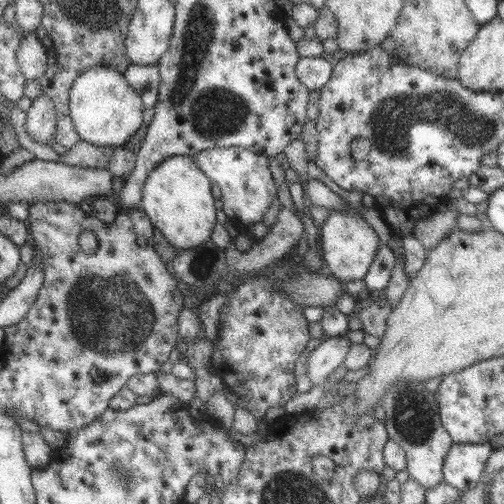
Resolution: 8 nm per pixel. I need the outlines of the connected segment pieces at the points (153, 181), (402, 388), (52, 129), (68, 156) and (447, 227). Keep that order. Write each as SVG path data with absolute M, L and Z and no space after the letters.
M191 155L171 156L161 160L145 180L143 191L141 192L141 210L148 215L151 224L156 230L161 232L165 241L169 242L177 250L187 250L209 241L210 234L215 221L214 198L211 195L211 186L209 178L199 170L195 160Z
M422 379L419 382L395 380L393 386L385 390L379 402L384 410L383 424L388 438L404 451L408 479L423 486L425 491L443 482L443 460L454 443L441 424L434 389Z
M41 92L36 97L28 111L25 130L37 143L50 145L50 140L55 140L58 131L58 112L53 103L53 98Z
M81 139L71 150L61 155L63 163L81 168L105 169L113 156L115 146L95 146Z
M449 201L444 213L434 214L418 220L411 234L421 242L426 251L429 251L451 230L455 230L457 215L459 215L459 210Z

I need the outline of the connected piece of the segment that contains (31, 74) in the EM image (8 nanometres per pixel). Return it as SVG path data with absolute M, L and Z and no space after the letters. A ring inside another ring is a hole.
M26 34L21 41L18 54L19 64L25 78L40 80L48 69L48 50L43 41L33 34Z

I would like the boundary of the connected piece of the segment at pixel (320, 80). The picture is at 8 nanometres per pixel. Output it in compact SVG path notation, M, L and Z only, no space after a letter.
M299 57L295 65L295 76L311 92L318 92L329 80L336 61L332 58Z

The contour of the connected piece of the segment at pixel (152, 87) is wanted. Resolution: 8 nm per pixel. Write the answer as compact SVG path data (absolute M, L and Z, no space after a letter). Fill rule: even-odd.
M128 64L122 72L132 90L139 94L145 108L154 106L157 101L160 78L158 65Z

